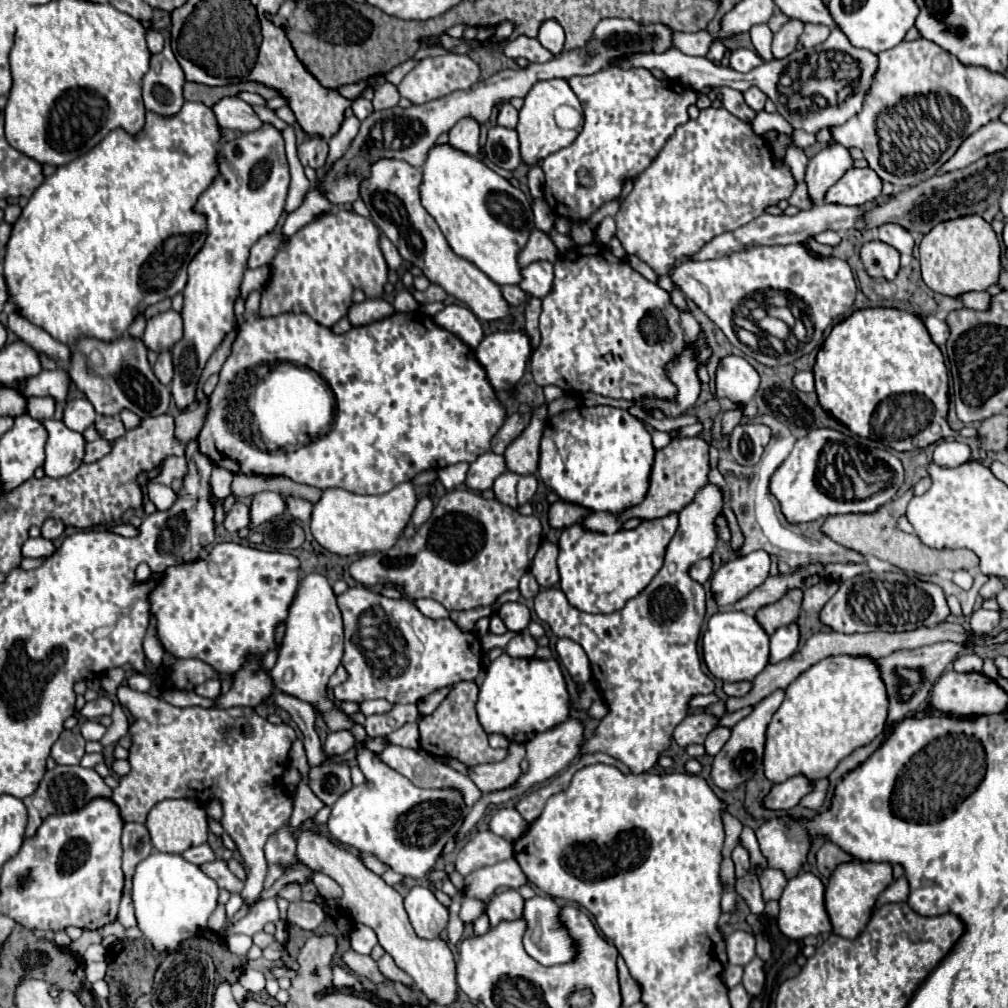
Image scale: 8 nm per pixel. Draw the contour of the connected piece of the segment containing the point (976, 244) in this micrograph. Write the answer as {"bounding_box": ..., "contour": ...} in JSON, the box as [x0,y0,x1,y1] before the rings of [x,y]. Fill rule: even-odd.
{"bounding_box":[920,215,1002,297],"contour":[[[964,215],[962,219],[950,219],[946,223],[938,223],[922,237],[922,241],[920,241],[920,267],[922,267],[924,283],[936,293],[958,297],[966,291],[986,291],[990,285],[994,285],[998,281],[998,275],[1002,271],[1000,243],[998,243],[996,233],[990,227],[990,223],[986,223],[980,215]]]}

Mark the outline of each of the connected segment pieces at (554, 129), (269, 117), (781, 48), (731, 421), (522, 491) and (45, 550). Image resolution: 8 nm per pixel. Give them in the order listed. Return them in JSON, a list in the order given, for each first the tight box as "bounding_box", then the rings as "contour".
[{"bounding_box":[516,79,580,165],"contour":[[[548,79],[548,81],[538,81],[534,83],[534,87],[528,91],[528,95],[524,97],[524,105],[520,109],[520,123],[516,127],[518,137],[520,137],[520,153],[522,153],[522,161],[526,165],[536,165],[538,161],[546,159],[550,153],[568,147],[576,137],[578,131],[576,129],[560,129],[554,121],[554,111],[560,105],[572,105],[576,109],[580,109],[580,101],[574,95],[574,91],[570,89],[566,79]]]},{"bounding_box":[253,106,288,132],"contour":[[[253,106],[253,109],[261,121],[274,125],[274,127],[281,132],[288,126],[288,124],[284,123],[273,111],[264,106]]]},{"bounding_box":[772,19,804,59],"contour":[[[790,19],[788,23],[784,23],[772,41],[774,57],[782,59],[782,57],[790,55],[796,49],[796,43],[798,43],[802,31],[804,31],[804,23],[800,19]]]},{"bounding_box":[722,405,744,433],"contour":[[[738,405],[736,409],[732,409],[732,411],[726,411],[724,413],[724,419],[722,419],[722,433],[732,433],[732,429],[740,423],[740,419],[744,417],[744,413],[742,413],[742,405]]]},{"bounding_box":[516,475,538,507],"contour":[[[534,475],[520,477],[520,481],[516,483],[516,507],[528,503],[528,501],[534,497],[536,487],[538,487],[538,481],[536,481]]]},{"bounding_box":[22,537,54,557],"contour":[[[44,537],[28,539],[22,545],[22,557],[50,557],[52,553],[54,553],[54,545]]]}]

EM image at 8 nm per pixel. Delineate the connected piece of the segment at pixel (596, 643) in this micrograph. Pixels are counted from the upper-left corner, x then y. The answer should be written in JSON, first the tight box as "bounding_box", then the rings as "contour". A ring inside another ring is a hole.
{"bounding_box":[534,485,722,773],"contour":[[[706,485],[698,491],[694,501],[680,511],[680,525],[674,539],[668,545],[664,567],[650,581],[650,585],[644,587],[634,599],[630,599],[620,611],[608,615],[578,611],[568,603],[566,595],[558,587],[544,589],[534,597],[536,615],[550,625],[552,633],[556,637],[568,637],[582,645],[590,659],[592,683],[598,687],[604,703],[608,705],[608,715],[600,719],[596,733],[582,741],[580,753],[606,753],[610,757],[620,759],[632,773],[644,773],[652,769],[660,753],[670,747],[672,731],[686,717],[690,709],[690,699],[694,695],[706,695],[714,691],[714,681],[710,681],[708,675],[704,675],[704,671],[700,669],[700,657],[696,657],[696,643],[704,621],[704,587],[690,579],[688,569],[698,559],[712,555],[718,543],[714,521],[720,513],[722,491],[714,485]]]}

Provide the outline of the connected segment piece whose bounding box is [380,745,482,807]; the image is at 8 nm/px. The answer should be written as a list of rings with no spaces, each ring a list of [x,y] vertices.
[[[390,745],[380,753],[380,759],[398,773],[402,773],[404,777],[408,777],[416,787],[424,789],[454,787],[456,791],[462,791],[462,799],[466,799],[468,807],[472,807],[482,797],[482,791],[478,791],[470,777],[458,773],[448,765],[434,761],[432,757],[422,757],[416,749]]]

